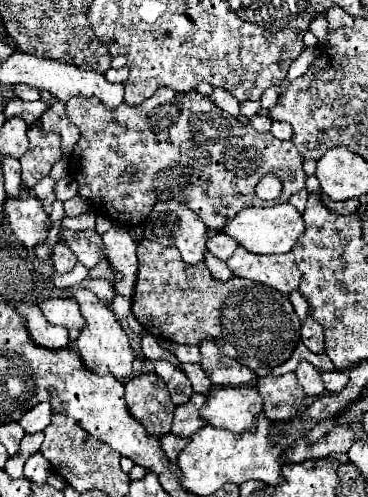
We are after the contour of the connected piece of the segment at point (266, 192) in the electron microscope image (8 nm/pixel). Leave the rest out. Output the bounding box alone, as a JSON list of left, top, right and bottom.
[255,175,281,199]

